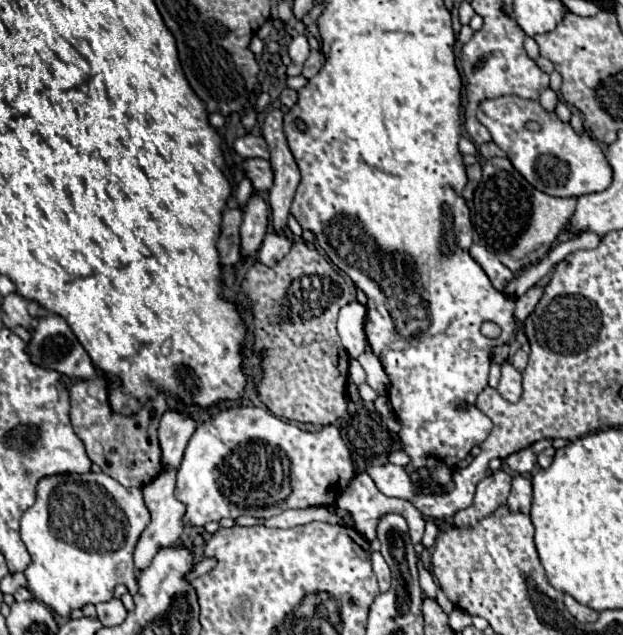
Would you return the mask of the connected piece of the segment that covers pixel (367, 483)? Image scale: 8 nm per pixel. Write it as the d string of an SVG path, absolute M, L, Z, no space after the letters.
M361 471L357 473L351 483L347 485L347 489L339 495L339 499L335 501L339 509L343 511L349 511L353 515L353 521L355 521L355 529L369 541L373 541L373 531L377 529L377 523L379 523L379 517L387 515L387 513L399 513L405 517L407 525L409 525L409 537L413 543L421 543L421 537L423 537L423 531L425 531L425 519L423 515L419 515L419 511L415 511L415 507L411 507L409 501L403 501L403 499L391 499L391 497L385 497L373 483L373 479Z

